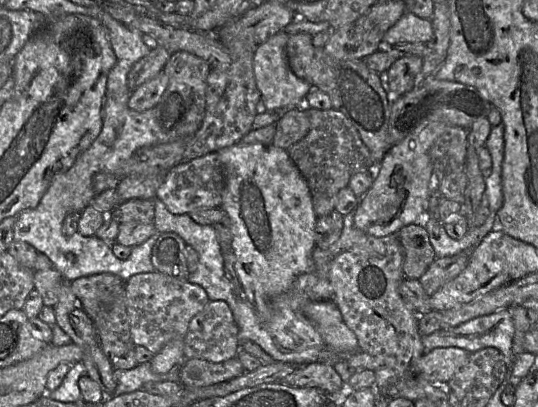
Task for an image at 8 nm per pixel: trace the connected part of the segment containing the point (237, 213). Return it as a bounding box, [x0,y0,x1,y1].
[217,143,316,320]

